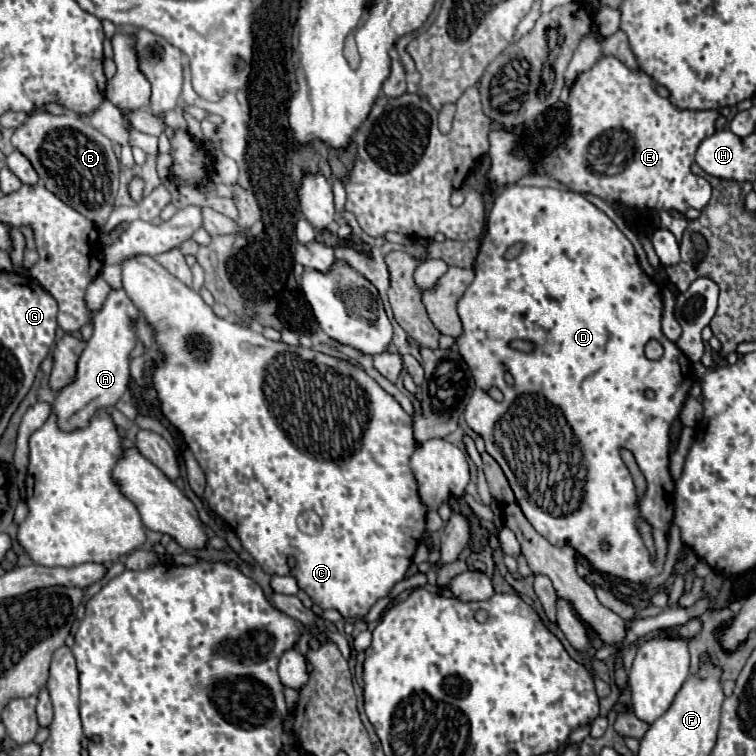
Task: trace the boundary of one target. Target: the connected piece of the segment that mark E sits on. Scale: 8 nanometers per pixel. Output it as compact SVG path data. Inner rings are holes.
M606 56L594 68L582 72L576 78L576 84L570 88L568 108L570 108L570 122L568 122L570 130L566 134L566 140L558 144L556 150L548 150L538 158L514 156L518 146L518 134L512 128L500 128L488 134L490 170L486 178L494 190L502 192L504 188L518 184L520 178L538 174L538 176L548 176L552 180L558 180L570 192L594 194L608 204L618 202L628 208L678 210L684 214L688 208L702 210L708 204L710 192L712 192L710 184L704 178L694 176L690 172L690 166L694 162L694 154L702 144L702 140L716 132L714 124L720 116L718 112L678 112L668 102L668 98L662 98L660 94L656 94L650 76L646 76L644 72L632 74L614 56ZM608 160L612 162L612 166L606 166Z

